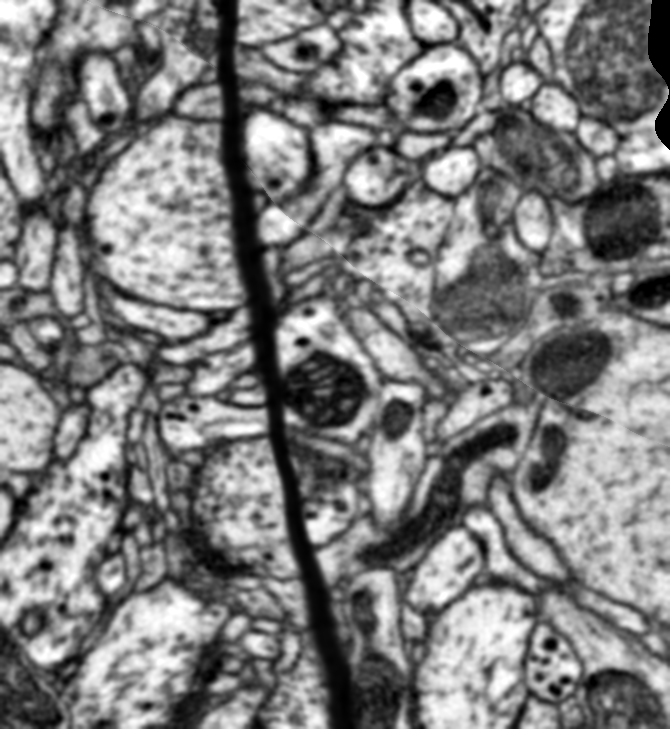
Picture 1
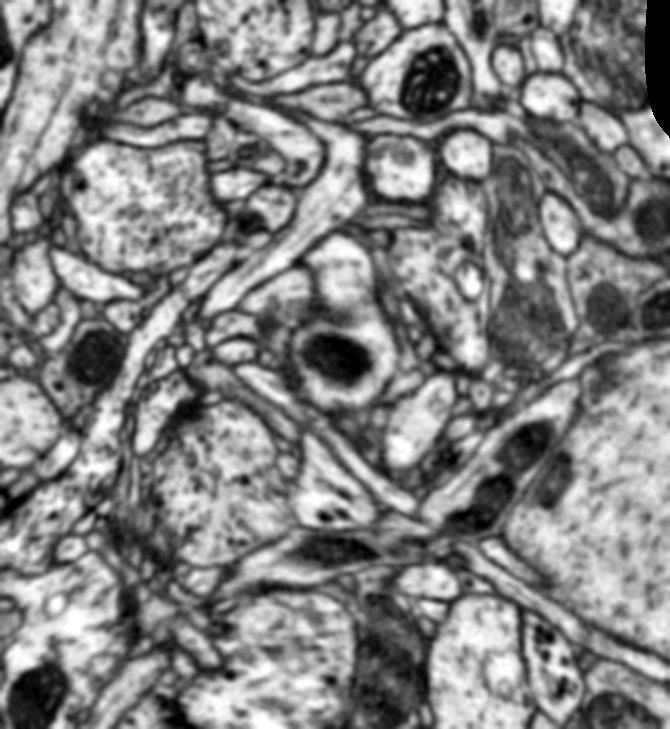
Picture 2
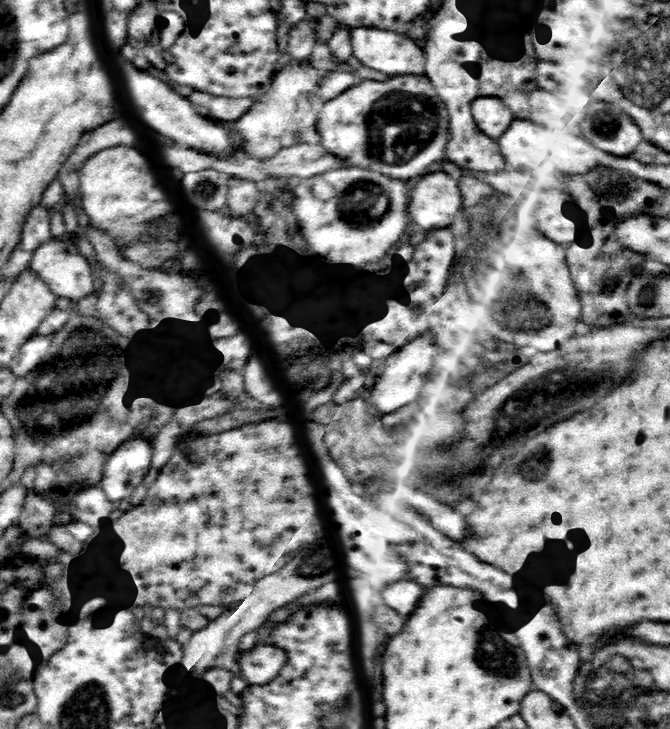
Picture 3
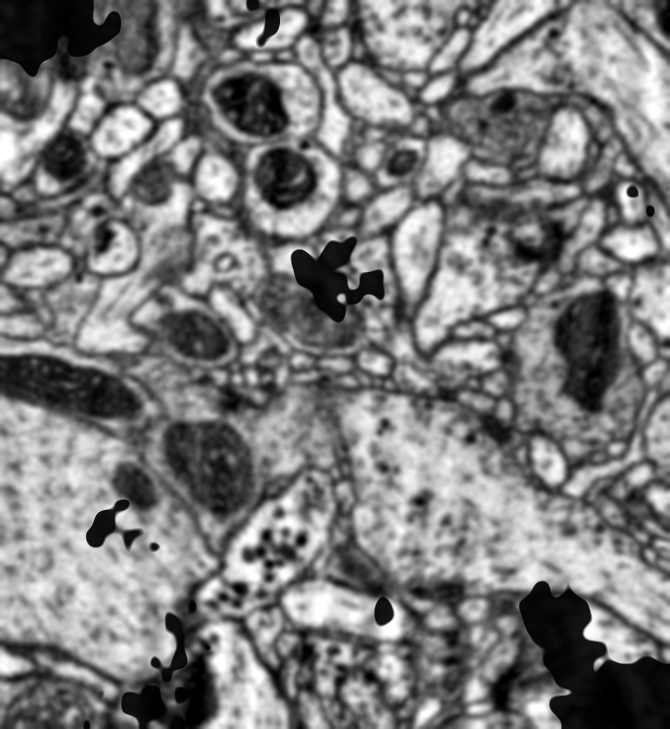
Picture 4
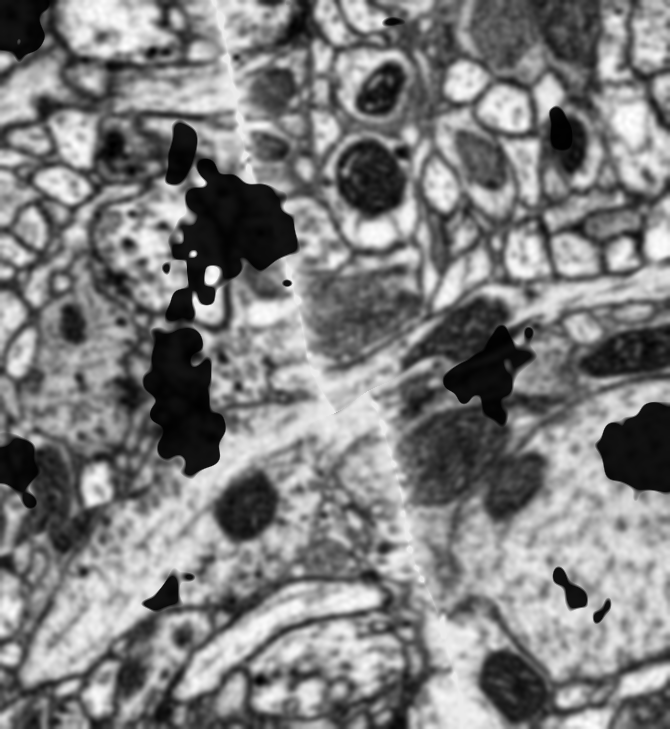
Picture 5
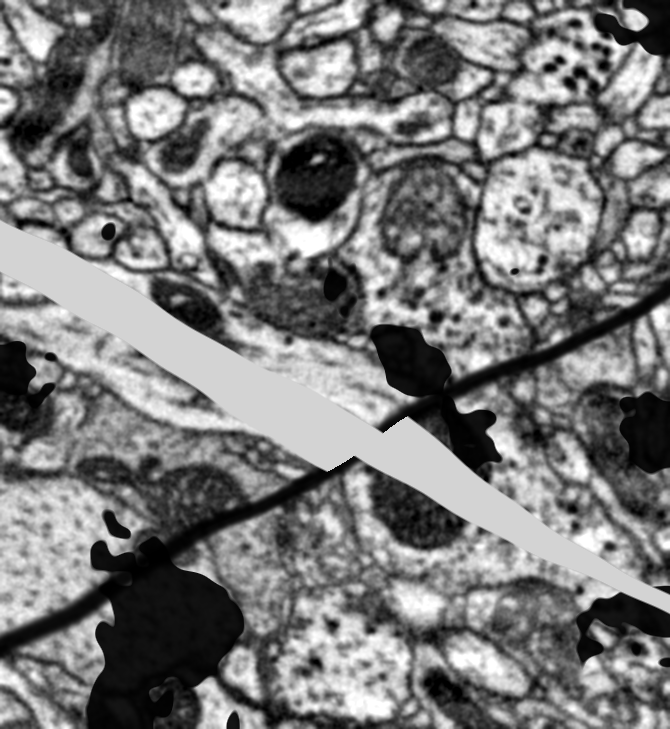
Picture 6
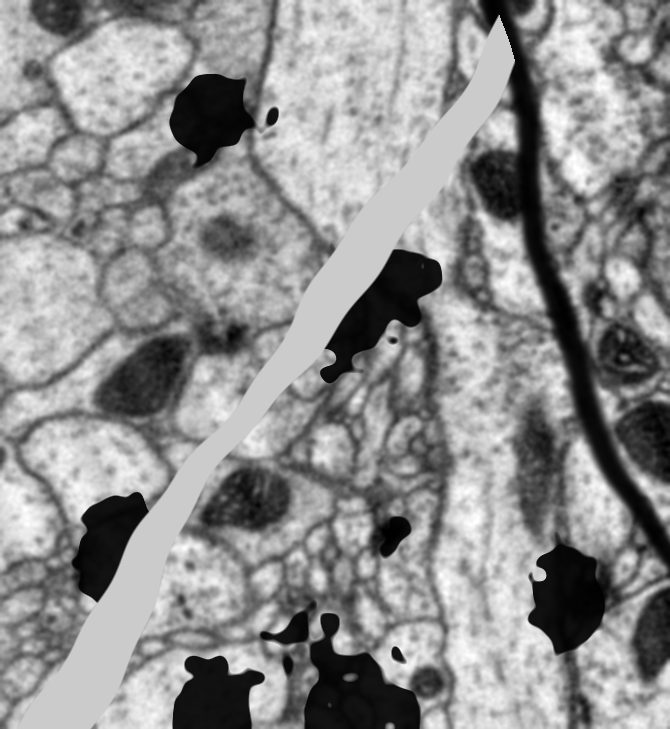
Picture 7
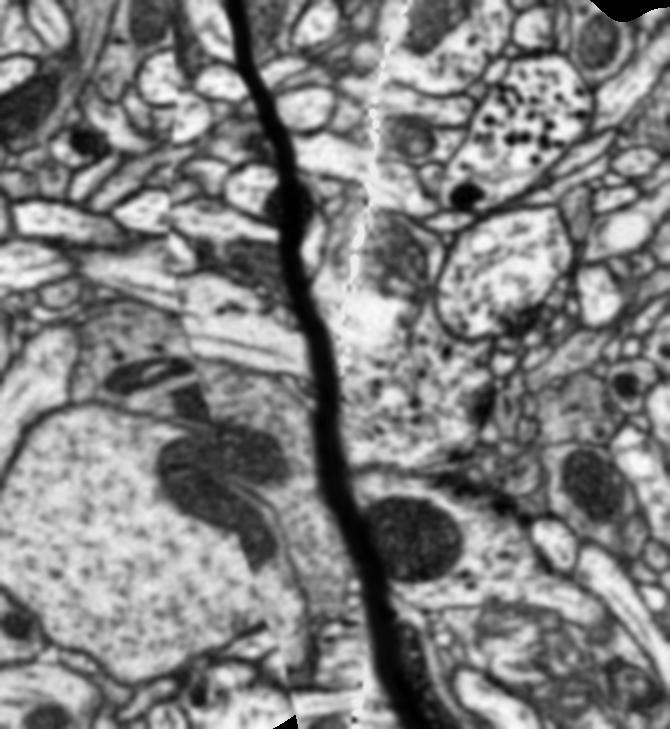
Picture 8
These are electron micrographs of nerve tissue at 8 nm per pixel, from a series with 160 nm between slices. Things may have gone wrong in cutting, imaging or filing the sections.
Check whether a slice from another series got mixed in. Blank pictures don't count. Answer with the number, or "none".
7

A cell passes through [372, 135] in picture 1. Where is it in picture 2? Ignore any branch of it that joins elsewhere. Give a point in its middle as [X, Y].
[337, 195]

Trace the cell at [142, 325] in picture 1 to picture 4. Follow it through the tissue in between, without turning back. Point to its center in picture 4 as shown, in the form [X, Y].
[630, 244]

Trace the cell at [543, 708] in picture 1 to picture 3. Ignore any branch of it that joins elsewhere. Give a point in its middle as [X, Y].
[548, 722]

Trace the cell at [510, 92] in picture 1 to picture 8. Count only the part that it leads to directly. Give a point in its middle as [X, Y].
[218, 82]

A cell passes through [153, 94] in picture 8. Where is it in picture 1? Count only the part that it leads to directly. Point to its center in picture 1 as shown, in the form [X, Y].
[548, 104]

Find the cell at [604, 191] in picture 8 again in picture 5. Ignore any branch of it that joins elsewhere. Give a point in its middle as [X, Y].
[61, 183]

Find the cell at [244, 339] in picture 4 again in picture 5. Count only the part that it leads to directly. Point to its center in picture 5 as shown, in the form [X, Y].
[461, 277]

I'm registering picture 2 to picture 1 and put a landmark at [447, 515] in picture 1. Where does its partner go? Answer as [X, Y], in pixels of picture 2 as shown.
[455, 532]

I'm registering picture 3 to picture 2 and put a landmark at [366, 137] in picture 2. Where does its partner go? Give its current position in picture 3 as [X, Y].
[332, 179]

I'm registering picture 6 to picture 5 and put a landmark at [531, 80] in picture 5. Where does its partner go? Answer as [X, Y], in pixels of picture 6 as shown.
[118, 88]

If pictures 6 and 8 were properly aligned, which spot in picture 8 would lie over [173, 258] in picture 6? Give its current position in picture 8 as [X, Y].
[186, 255]

